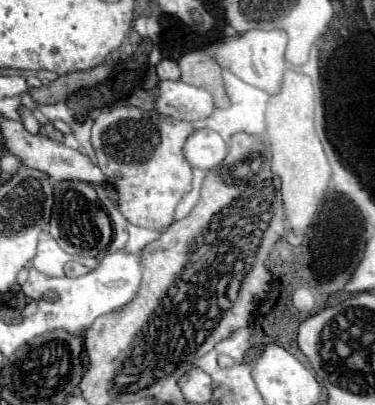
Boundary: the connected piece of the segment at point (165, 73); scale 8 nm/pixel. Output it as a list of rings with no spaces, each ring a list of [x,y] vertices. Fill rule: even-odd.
[[[161,60],[159,64],[157,64],[157,76],[161,78],[161,80],[179,80],[179,66],[177,66],[177,62],[173,62],[173,60]]]

